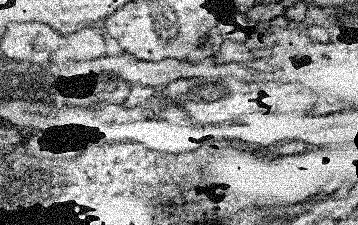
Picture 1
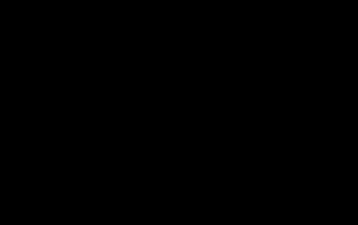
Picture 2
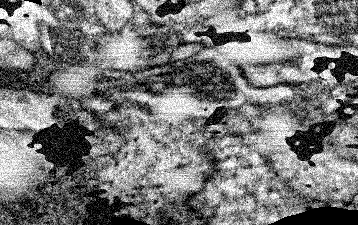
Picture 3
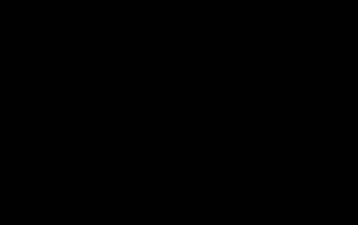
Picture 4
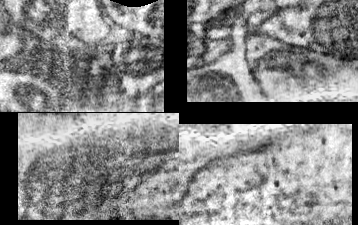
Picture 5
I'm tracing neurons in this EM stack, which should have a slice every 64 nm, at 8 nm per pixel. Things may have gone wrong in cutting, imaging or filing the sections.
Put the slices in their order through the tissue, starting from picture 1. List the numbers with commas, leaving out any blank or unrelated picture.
1, 3, 5

